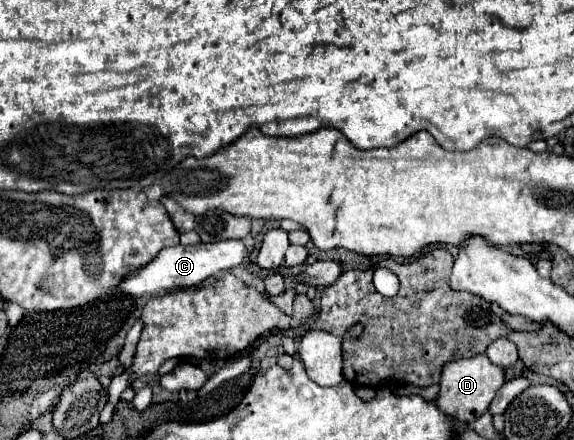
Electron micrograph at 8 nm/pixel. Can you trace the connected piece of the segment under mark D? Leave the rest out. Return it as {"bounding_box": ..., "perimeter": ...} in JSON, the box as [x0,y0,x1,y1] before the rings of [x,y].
{"bounding_box":[434,355,504,423],"perimeter":[[[476,355],[472,359],[458,359],[450,361],[442,367],[440,377],[440,393],[434,399],[434,405],[452,419],[460,423],[472,423],[480,415],[488,411],[488,403],[494,399],[496,391],[504,383],[504,371],[496,367],[486,355]]]}

